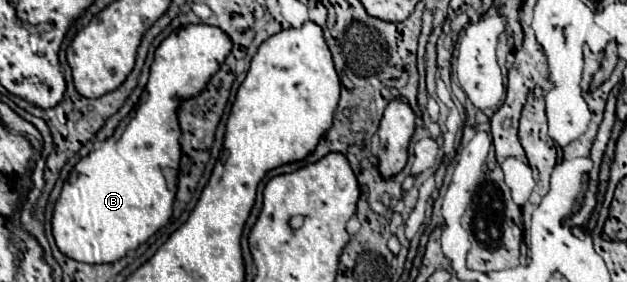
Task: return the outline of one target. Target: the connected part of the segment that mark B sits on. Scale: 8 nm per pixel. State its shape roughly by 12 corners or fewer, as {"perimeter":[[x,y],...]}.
{"perimeter":[[205,23],[161,41],[149,97],[63,183],[63,255],[113,263],[169,221],[181,95],[229,51]]}

